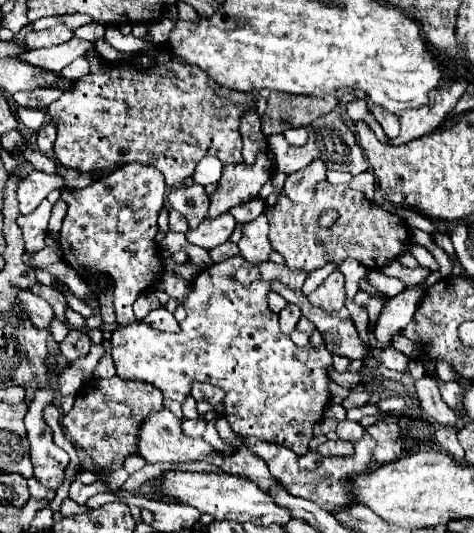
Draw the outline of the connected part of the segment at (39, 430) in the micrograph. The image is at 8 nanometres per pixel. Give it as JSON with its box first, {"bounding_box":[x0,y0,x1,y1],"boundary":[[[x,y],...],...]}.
{"bounding_box":[25,356,69,490],"boundary":[[[49,356],[49,382],[47,382],[47,388],[43,390],[37,390],[35,392],[35,400],[29,404],[29,412],[25,416],[25,428],[27,428],[27,438],[31,442],[31,462],[35,466],[35,480],[51,490],[57,490],[63,482],[65,482],[65,468],[69,464],[69,454],[65,450],[61,450],[59,446],[55,446],[53,442],[53,434],[51,434],[51,428],[47,426],[47,422],[43,420],[43,408],[47,404],[53,404],[53,396],[55,396],[55,390],[53,390],[53,380],[55,380],[55,374],[53,374],[53,358]]]}

